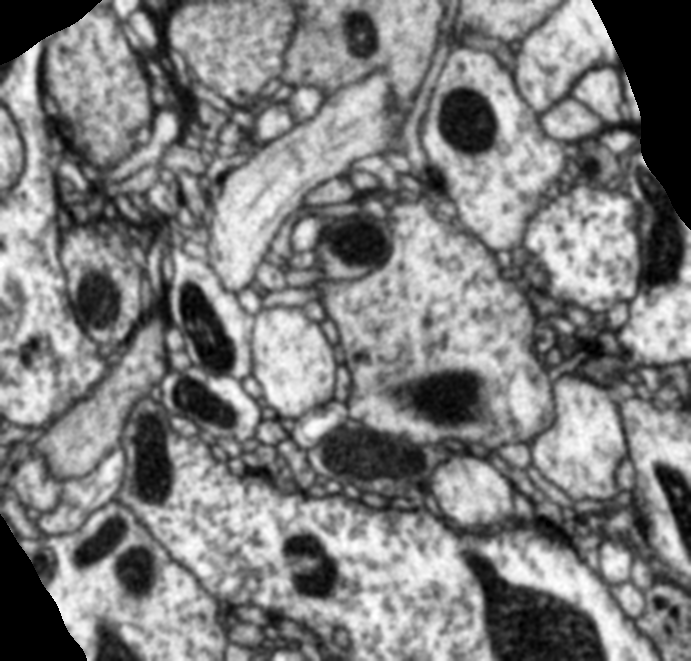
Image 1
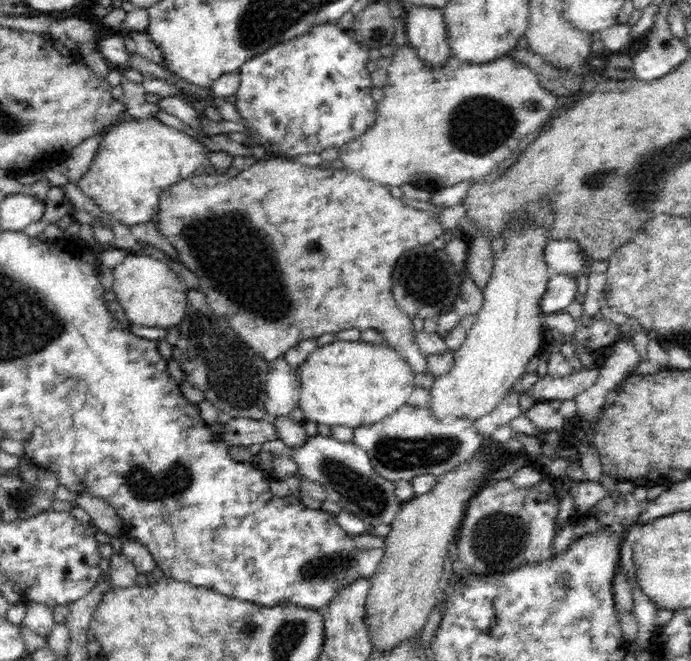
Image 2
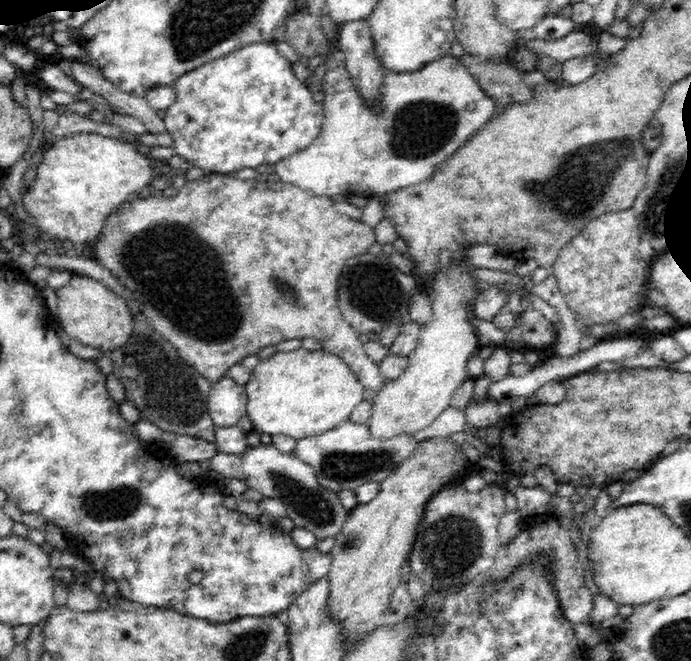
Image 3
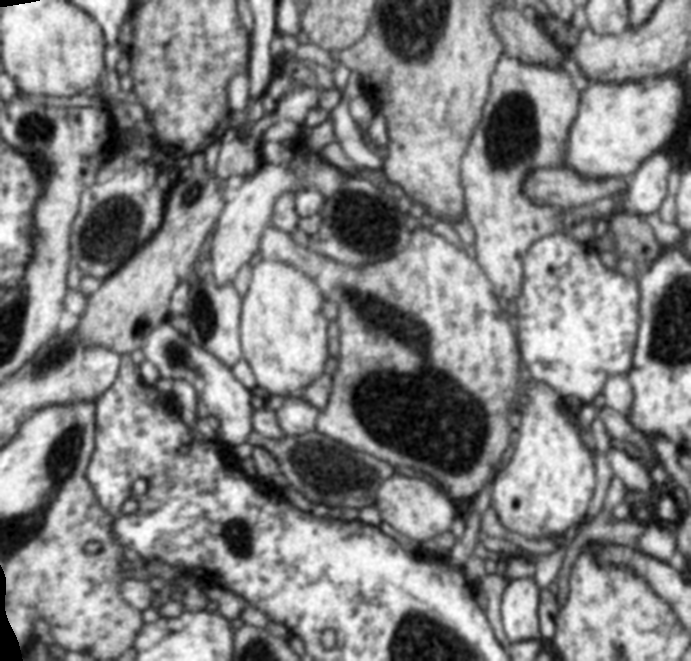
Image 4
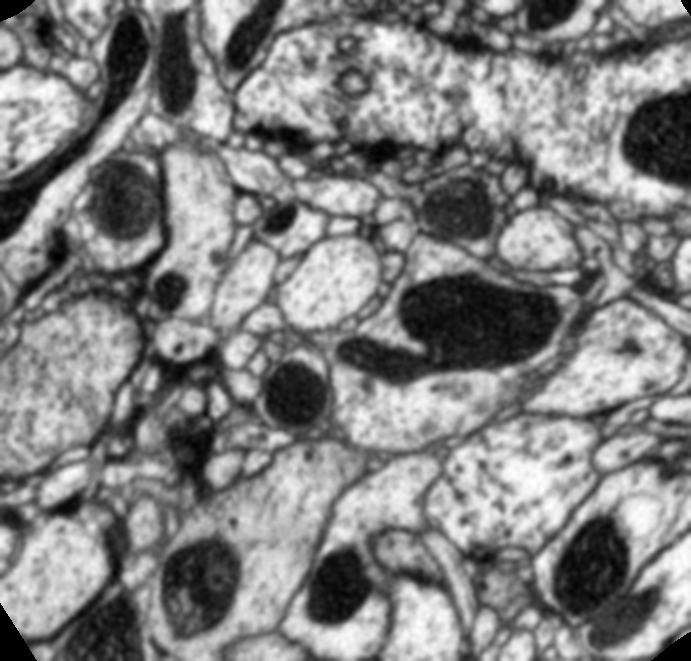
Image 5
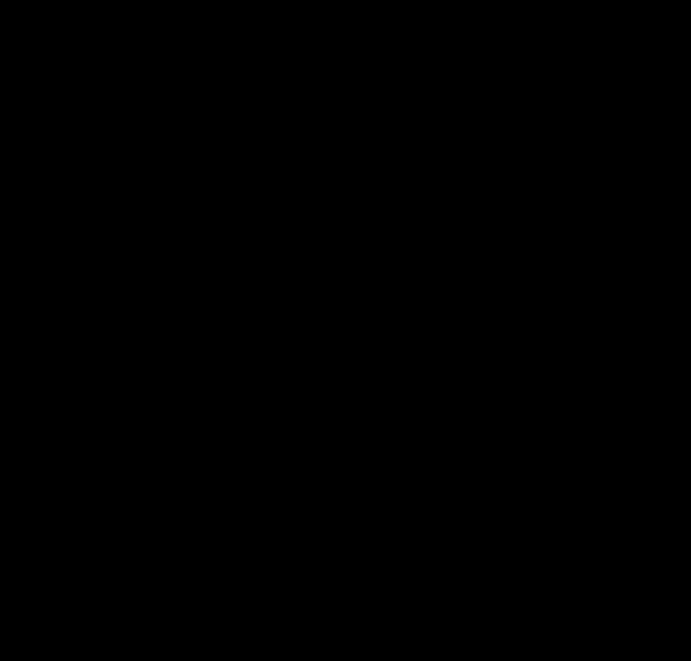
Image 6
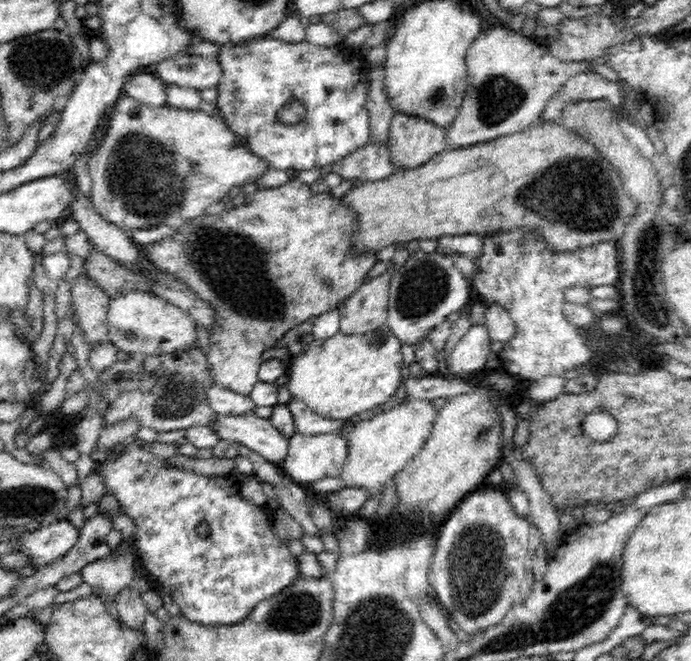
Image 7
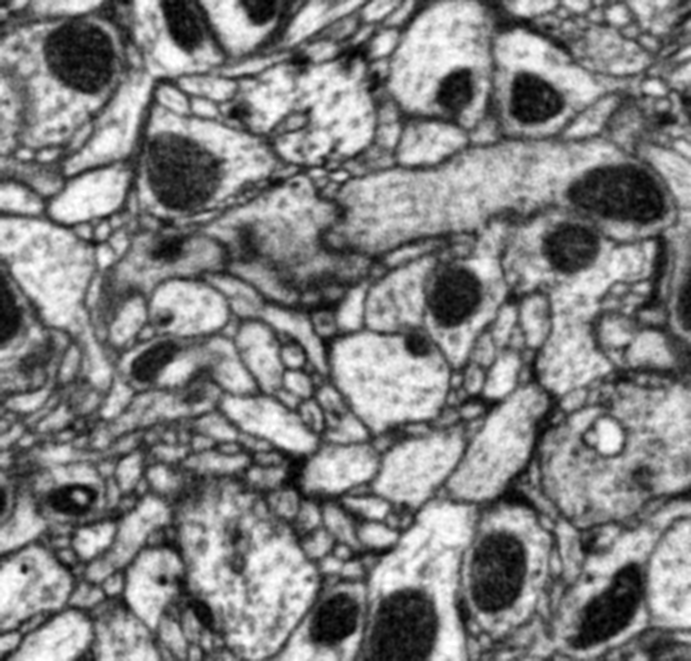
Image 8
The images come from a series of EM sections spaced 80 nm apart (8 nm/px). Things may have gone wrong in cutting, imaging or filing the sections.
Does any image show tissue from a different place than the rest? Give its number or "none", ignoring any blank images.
none

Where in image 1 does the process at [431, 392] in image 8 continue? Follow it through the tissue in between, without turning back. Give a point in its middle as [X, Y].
[292, 361]

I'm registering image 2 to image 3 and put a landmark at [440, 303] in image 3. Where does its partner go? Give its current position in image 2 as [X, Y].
[498, 299]

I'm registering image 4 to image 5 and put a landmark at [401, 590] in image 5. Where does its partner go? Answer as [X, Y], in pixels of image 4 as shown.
[555, 156]

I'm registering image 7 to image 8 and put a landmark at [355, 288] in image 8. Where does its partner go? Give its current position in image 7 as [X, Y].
[333, 300]

